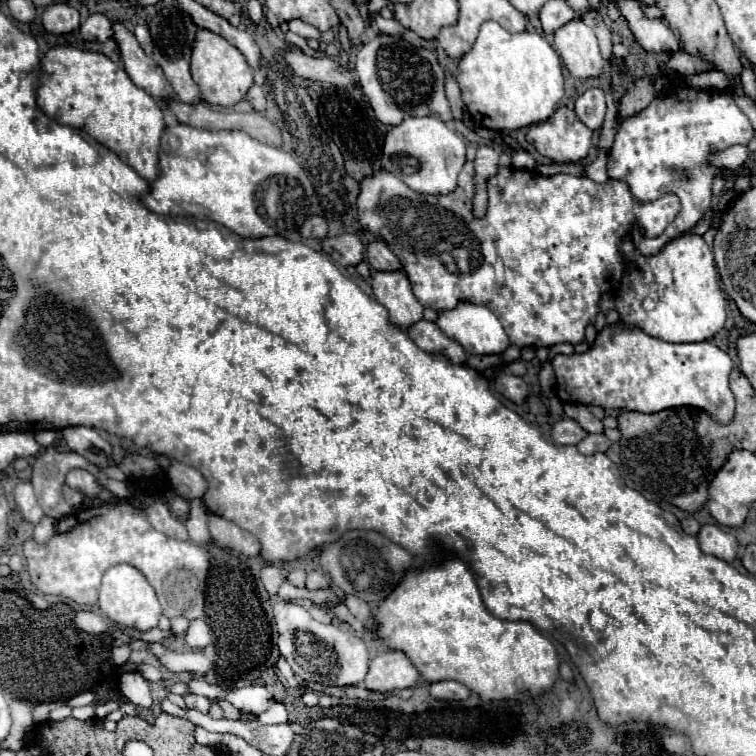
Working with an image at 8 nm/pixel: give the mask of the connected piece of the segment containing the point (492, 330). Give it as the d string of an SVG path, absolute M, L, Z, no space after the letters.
M461 302L457 308L441 312L437 326L457 340L467 354L503 354L509 346L499 318L487 306Z

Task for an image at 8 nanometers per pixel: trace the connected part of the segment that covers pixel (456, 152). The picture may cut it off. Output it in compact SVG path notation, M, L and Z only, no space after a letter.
M409 116L385 136L381 164L419 194L449 194L455 190L457 176L465 164L465 142L437 116Z

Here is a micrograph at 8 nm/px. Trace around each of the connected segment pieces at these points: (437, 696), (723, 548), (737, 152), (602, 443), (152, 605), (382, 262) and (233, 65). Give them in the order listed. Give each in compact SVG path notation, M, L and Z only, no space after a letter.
M447 680L447 682L433 682L429 686L429 694L433 700L467 700L471 692L463 684Z
M705 524L697 534L699 546L705 554L715 554L715 558L723 558L725 562L733 562L737 556L737 540L733 534L721 530L715 524Z
M731 146L727 150L711 154L711 158L707 158L707 162L719 170L739 170L745 164L747 156L749 156L747 146Z
M587 434L587 438L583 438L577 448L581 454L595 454L595 452L605 452L611 446L611 440L605 434Z
M115 564L103 574L99 608L109 620L119 622L123 626L139 628L139 630L155 628L161 618L161 604L157 600L153 586L147 582L147 578L139 570L135 570L135 566L127 566L127 564Z
M381 240L371 242L367 246L367 258L369 264L379 270L379 272L387 272L387 270L401 270L401 262L397 260L397 256L389 250L389 246Z
M211 30L197 32L191 56L191 76L201 90L201 100L219 106L235 106L247 96L247 90L253 86L253 70L249 68L245 56Z

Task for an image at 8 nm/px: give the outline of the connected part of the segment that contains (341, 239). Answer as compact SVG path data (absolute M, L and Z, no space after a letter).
M341 234L337 238L321 240L323 250L343 266L357 266L363 260L363 244L355 234Z

